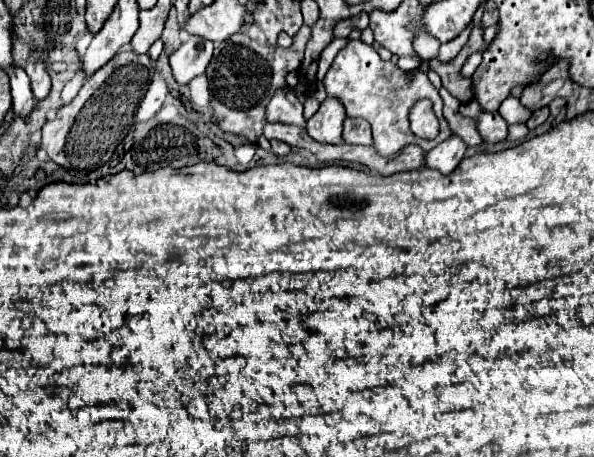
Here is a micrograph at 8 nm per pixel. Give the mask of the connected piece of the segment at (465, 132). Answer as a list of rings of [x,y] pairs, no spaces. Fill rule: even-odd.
[[[446,88],[440,90],[440,96],[444,100],[444,118],[452,130],[452,134],[456,134],[458,138],[462,138],[468,146],[476,146],[482,142],[478,130],[476,130],[476,124],[474,120],[462,116],[458,112],[458,106],[460,106],[460,100],[456,100]]]

